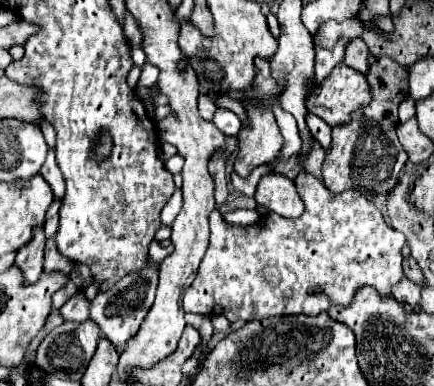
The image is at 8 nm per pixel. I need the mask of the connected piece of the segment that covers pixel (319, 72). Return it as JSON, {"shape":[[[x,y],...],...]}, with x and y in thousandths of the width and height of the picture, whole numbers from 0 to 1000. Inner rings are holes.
{"shape":[[[806,44],[788,60],[751,54],[733,91],[724,96],[728,127],[728,168],[724,168],[724,210],[747,210],[756,189],[788,163],[793,127],[811,96],[829,96],[843,75],[843,60],[829,44]]]}

